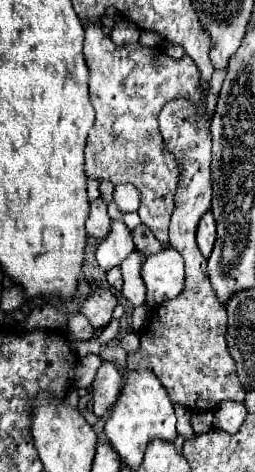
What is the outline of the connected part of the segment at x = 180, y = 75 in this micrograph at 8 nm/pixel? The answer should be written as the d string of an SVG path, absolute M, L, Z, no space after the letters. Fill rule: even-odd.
M100 22L86 24L84 30L84 56L92 72L90 100L96 112L96 122L88 134L84 152L86 178L134 184L140 190L140 220L166 246L180 164L162 140L158 114L166 102L176 98L186 98L194 106L204 108L200 72L188 56L176 60L160 48L142 46L138 42L116 46L108 36L102 36Z

